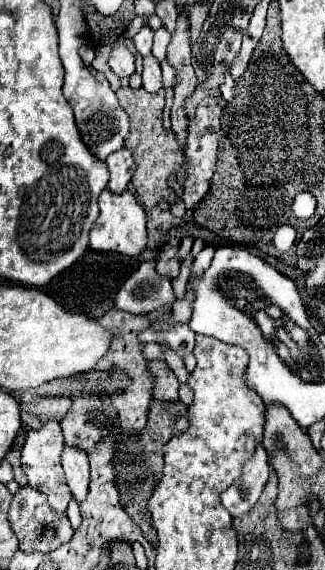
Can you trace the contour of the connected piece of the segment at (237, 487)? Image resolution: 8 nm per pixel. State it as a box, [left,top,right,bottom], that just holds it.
[221,445,269,517]

